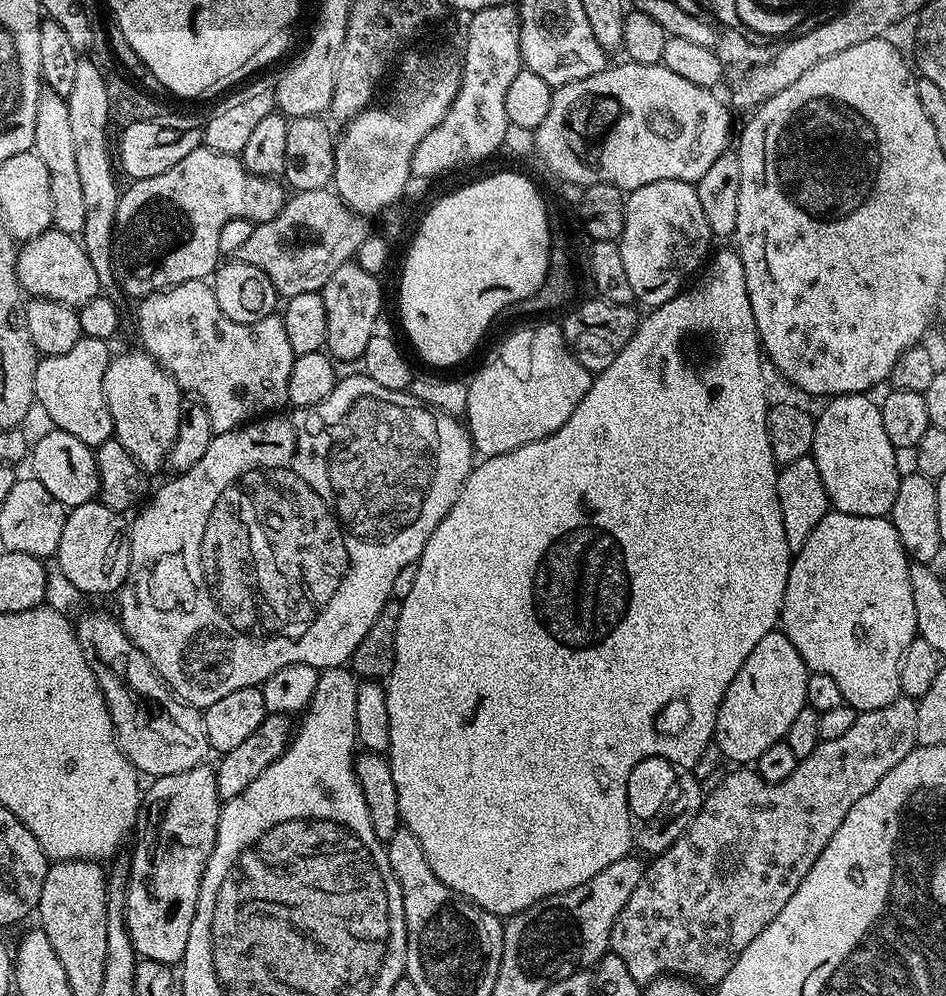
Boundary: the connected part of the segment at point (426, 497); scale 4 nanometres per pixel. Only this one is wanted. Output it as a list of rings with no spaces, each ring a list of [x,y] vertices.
[[[363,374],[348,376],[345,380],[344,377],[337,379],[333,392],[319,405],[311,408],[296,408],[290,412],[292,413],[289,416],[272,414],[263,422],[249,422],[234,429],[233,432],[215,433],[210,446],[206,446],[206,454],[202,454],[202,458],[198,458],[198,462],[194,462],[194,466],[190,466],[190,470],[173,475],[171,477],[173,480],[169,484],[162,485],[157,492],[155,489],[147,503],[135,513],[135,515],[137,514],[136,521],[131,521],[130,524],[130,566],[128,567],[128,576],[118,593],[118,599],[120,599],[120,612],[118,611],[120,625],[123,626],[125,634],[142,650],[142,654],[146,654],[146,658],[154,666],[154,670],[162,677],[165,684],[172,689],[172,693],[180,697],[185,704],[193,704],[194,707],[201,710],[208,708],[214,702],[218,702],[218,698],[226,698],[226,694],[234,694],[234,690],[263,685],[264,680],[270,678],[270,674],[274,674],[274,670],[282,670],[282,666],[287,664],[305,664],[321,670],[347,665],[352,659],[355,647],[365,637],[370,626],[374,626],[374,618],[378,618],[382,606],[386,606],[386,602],[393,599],[394,578],[398,578],[398,574],[402,574],[402,570],[406,566],[416,564],[419,561],[430,534],[434,534],[438,522],[442,522],[442,518],[446,518],[446,514],[450,514],[454,502],[458,502],[458,498],[462,494],[462,486],[474,467],[472,437],[469,436],[467,427],[457,417],[428,407],[418,397],[413,396],[411,391],[395,392],[394,390],[386,390],[386,386],[378,386],[378,382],[374,382],[374,378]]]

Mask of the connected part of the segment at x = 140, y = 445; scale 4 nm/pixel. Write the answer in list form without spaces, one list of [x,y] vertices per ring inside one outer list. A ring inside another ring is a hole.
[[[143,350],[113,355],[106,366],[104,393],[110,406],[114,439],[130,450],[145,473],[163,469],[178,434],[182,407],[182,393],[171,374]]]

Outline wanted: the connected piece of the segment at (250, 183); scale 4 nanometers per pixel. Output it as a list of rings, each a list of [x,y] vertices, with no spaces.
[[[203,146],[190,150],[170,170],[154,174],[154,178],[131,181],[127,186],[116,207],[112,274],[121,290],[135,298],[182,282],[207,281],[222,256],[218,246],[222,226],[234,218],[246,218],[253,225],[266,222],[283,210],[286,199],[283,183],[271,176],[247,172],[239,155],[222,154]]]

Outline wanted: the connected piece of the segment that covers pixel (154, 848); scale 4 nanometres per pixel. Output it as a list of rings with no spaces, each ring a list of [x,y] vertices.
[[[202,763],[182,774],[157,776],[149,783],[152,784],[149,788],[147,785],[142,823],[135,837],[136,849],[130,852],[128,877],[128,933],[136,948],[137,957],[176,966],[186,954],[186,938],[190,938],[190,922],[194,922],[200,879],[214,850],[216,827],[222,807],[216,789],[215,771],[208,767],[207,763]]]

